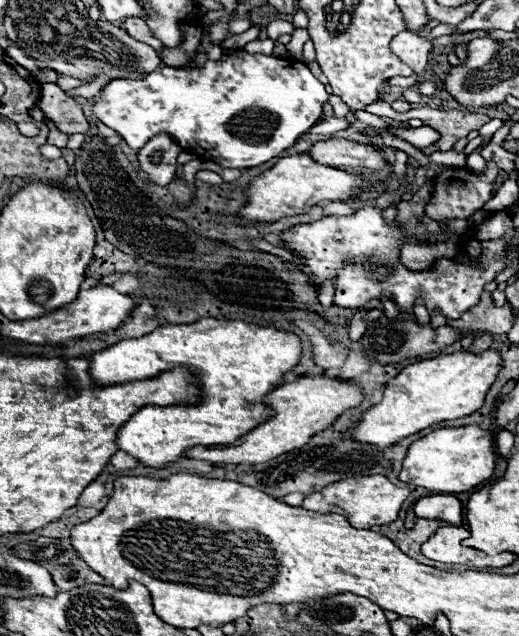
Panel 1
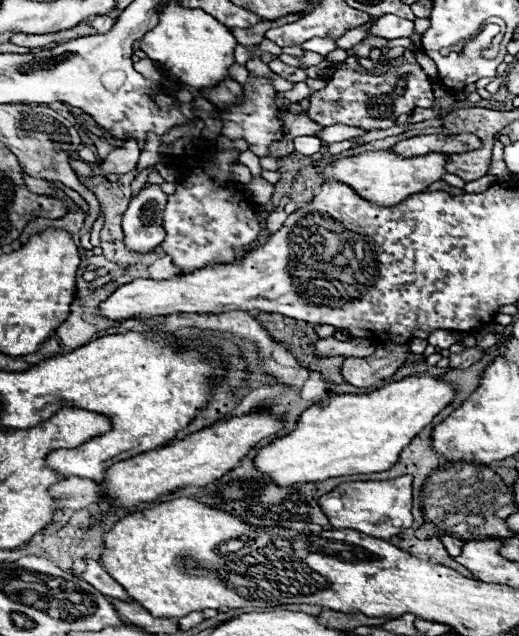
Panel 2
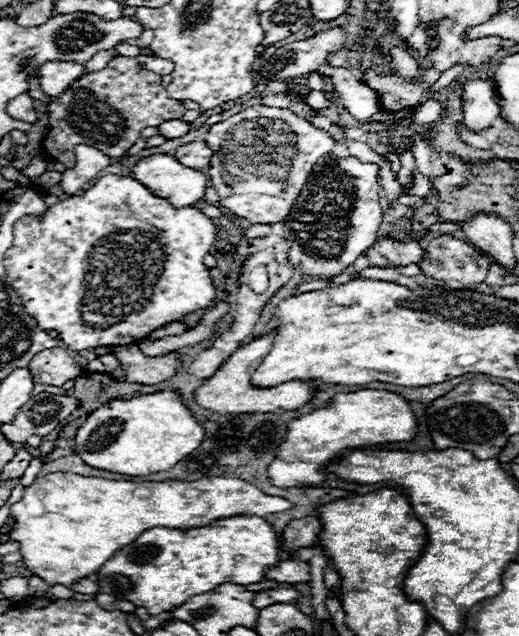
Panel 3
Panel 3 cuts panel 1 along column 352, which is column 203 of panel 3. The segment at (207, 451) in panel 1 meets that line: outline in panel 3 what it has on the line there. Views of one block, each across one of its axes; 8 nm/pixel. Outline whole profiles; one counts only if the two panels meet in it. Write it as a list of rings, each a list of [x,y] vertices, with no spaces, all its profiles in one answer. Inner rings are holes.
[[[276,330],[254,338],[252,342],[244,344],[238,348],[238,352],[234,352],[218,370],[214,376],[210,376],[198,390],[196,390],[196,402],[202,408],[210,408],[212,412],[218,414],[264,414],[264,412],[274,412],[274,414],[282,414],[288,410],[296,410],[304,404],[308,404],[314,394],[316,394],[316,386],[312,382],[306,380],[290,380],[284,382],[280,386],[274,388],[258,388],[250,384],[252,374],[256,372],[256,368],[260,366],[262,358],[270,352],[272,342],[274,342]]]

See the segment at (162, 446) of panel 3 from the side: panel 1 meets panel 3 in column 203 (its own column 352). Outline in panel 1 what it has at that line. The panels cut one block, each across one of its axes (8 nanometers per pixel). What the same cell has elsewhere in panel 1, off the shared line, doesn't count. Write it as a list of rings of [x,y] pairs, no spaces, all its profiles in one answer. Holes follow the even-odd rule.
[[[496,350],[480,354],[454,352],[448,356],[423,359],[406,366],[396,378],[384,386],[384,398],[362,414],[362,422],[346,430],[348,438],[358,444],[372,444],[376,448],[390,448],[398,440],[412,436],[436,422],[456,420],[480,410],[484,396],[494,384],[502,358]]]

